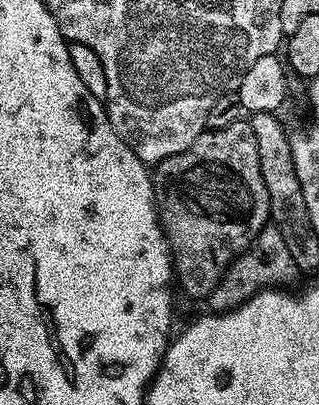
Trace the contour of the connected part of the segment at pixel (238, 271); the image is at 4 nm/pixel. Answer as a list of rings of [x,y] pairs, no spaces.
[[[267,225],[258,232],[249,249],[231,263],[230,270],[222,274],[216,289],[212,289],[208,297],[209,310],[214,313],[230,311],[241,303],[247,303],[258,291],[285,288],[294,278],[299,278],[299,275],[283,233],[276,226]]]

